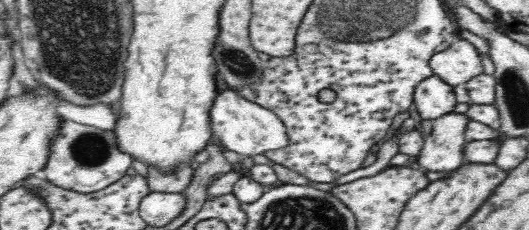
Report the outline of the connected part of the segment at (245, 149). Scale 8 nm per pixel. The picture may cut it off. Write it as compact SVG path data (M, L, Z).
M221 85L218 97L210 111L210 128L215 140L226 150L245 157L268 155L288 147L288 134L284 122L272 111L244 99L239 92Z

